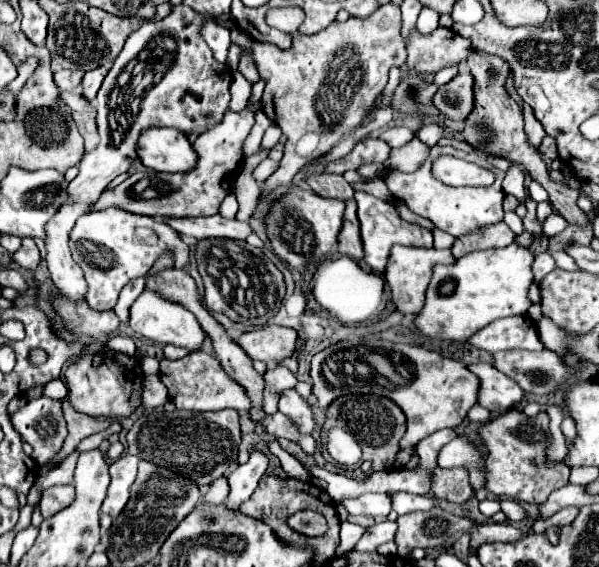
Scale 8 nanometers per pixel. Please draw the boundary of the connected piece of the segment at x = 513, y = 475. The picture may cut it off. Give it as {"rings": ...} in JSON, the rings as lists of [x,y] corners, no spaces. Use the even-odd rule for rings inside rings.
{"rings":[[[516,409],[506,411],[502,417],[482,425],[480,435],[486,445],[486,489],[496,497],[510,497],[522,503],[544,503],[554,489],[560,489],[568,483],[570,467],[564,461],[556,465],[546,463],[546,449],[550,445],[546,411],[540,411],[532,419]]]}

